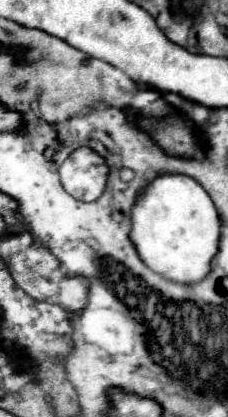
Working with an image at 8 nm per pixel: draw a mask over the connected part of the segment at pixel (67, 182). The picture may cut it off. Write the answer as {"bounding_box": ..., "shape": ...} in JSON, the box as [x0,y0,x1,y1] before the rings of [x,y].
{"bounding_box":[60,146,108,202],"shape":[[[84,146],[64,160],[60,166],[60,180],[64,190],[76,200],[92,202],[100,198],[106,188],[108,164],[98,152]]]}

